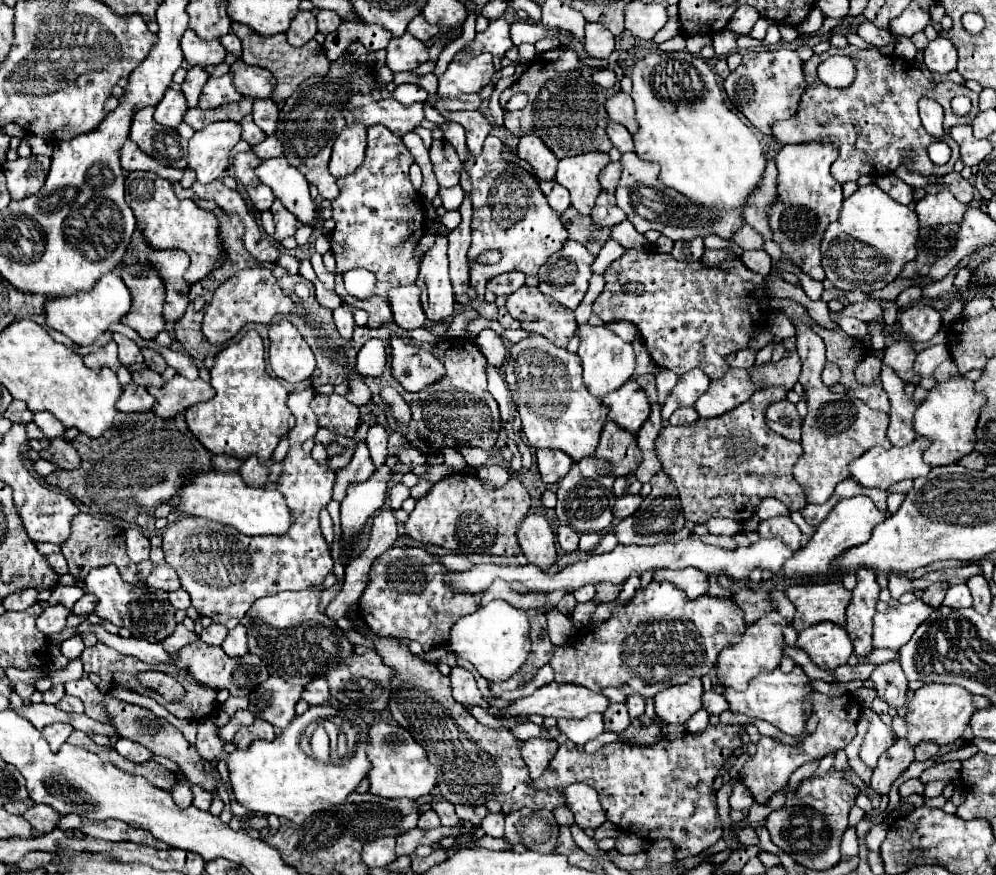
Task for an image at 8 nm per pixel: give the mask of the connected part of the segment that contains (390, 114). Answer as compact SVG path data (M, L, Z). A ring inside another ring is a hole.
M355 95L351 97L349 105L353 105L353 109L345 111L349 125L361 123L365 127L371 127L375 123L381 123L397 137L415 131L425 121L423 103L413 103L407 107L395 99L375 101L371 95Z

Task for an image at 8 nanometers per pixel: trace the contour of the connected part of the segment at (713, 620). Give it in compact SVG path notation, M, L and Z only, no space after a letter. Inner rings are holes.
M651 581L647 587L637 589L633 599L627 601L623 607L615 607L611 611L611 617L603 621L597 629L579 637L575 643L557 647L549 665L553 667L555 681L559 683L581 685L597 693L605 687L619 687L625 695L641 693L645 699L649 699L665 687L681 685L693 677L707 675L717 663L717 653L723 647L735 645L743 633L745 619L741 617L741 609L737 609L737 605L729 601L729 597L705 595L691 601L675 585Z

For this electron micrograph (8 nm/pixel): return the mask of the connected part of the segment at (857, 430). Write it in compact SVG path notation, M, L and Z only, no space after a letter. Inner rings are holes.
M771 299L771 307L783 311L797 327L797 353L803 363L799 383L807 391L807 405L809 405L809 413L803 421L803 437L801 437L803 455L793 467L793 477L803 487L807 503L825 503L831 497L835 485L849 477L847 465L853 459L861 457L867 449L875 445L891 447L885 435L889 425L889 415L881 411L873 411L863 401L853 399L849 395L843 393L835 395L821 383L821 369L825 365L825 345L819 335L815 335L805 323L801 323L801 319L807 317L803 305L797 305L787 299Z

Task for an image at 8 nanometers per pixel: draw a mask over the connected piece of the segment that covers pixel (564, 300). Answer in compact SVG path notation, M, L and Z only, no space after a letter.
M567 241L563 249L539 269L539 291L567 309L577 309L587 293L593 261L595 257L585 245Z

